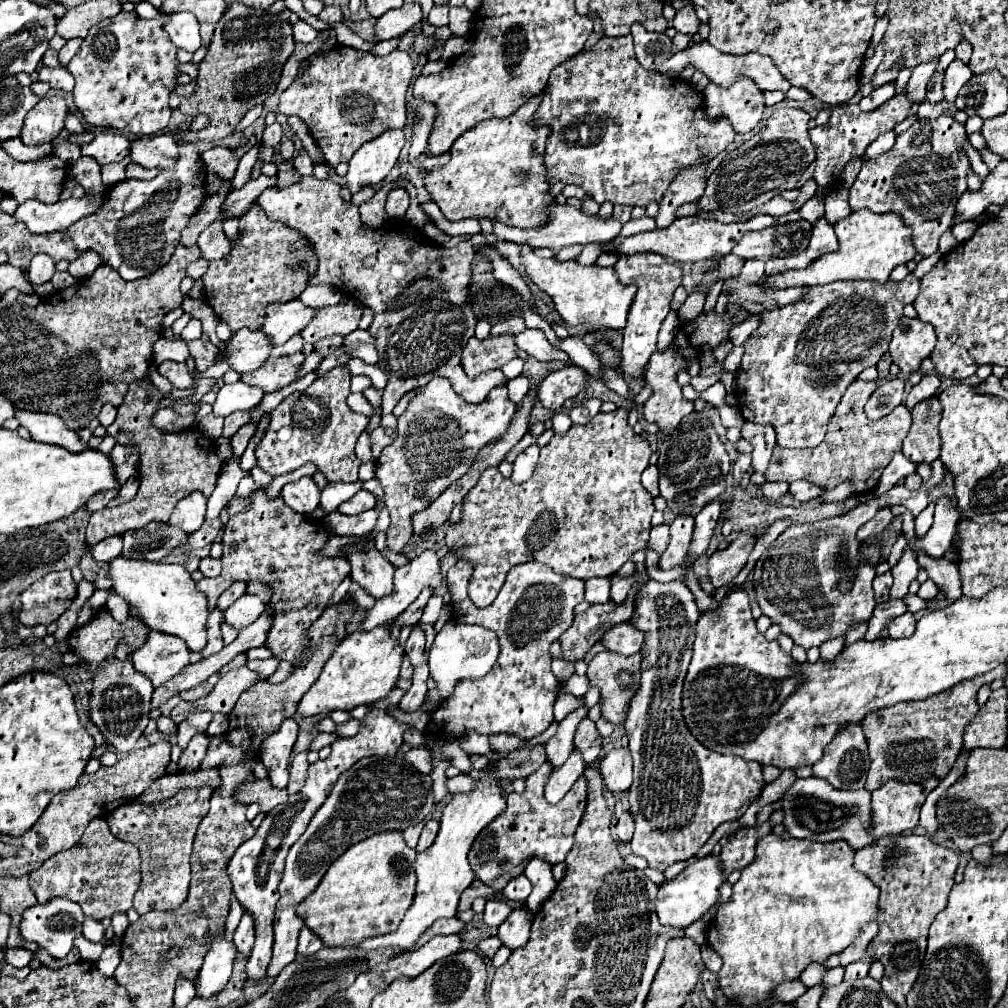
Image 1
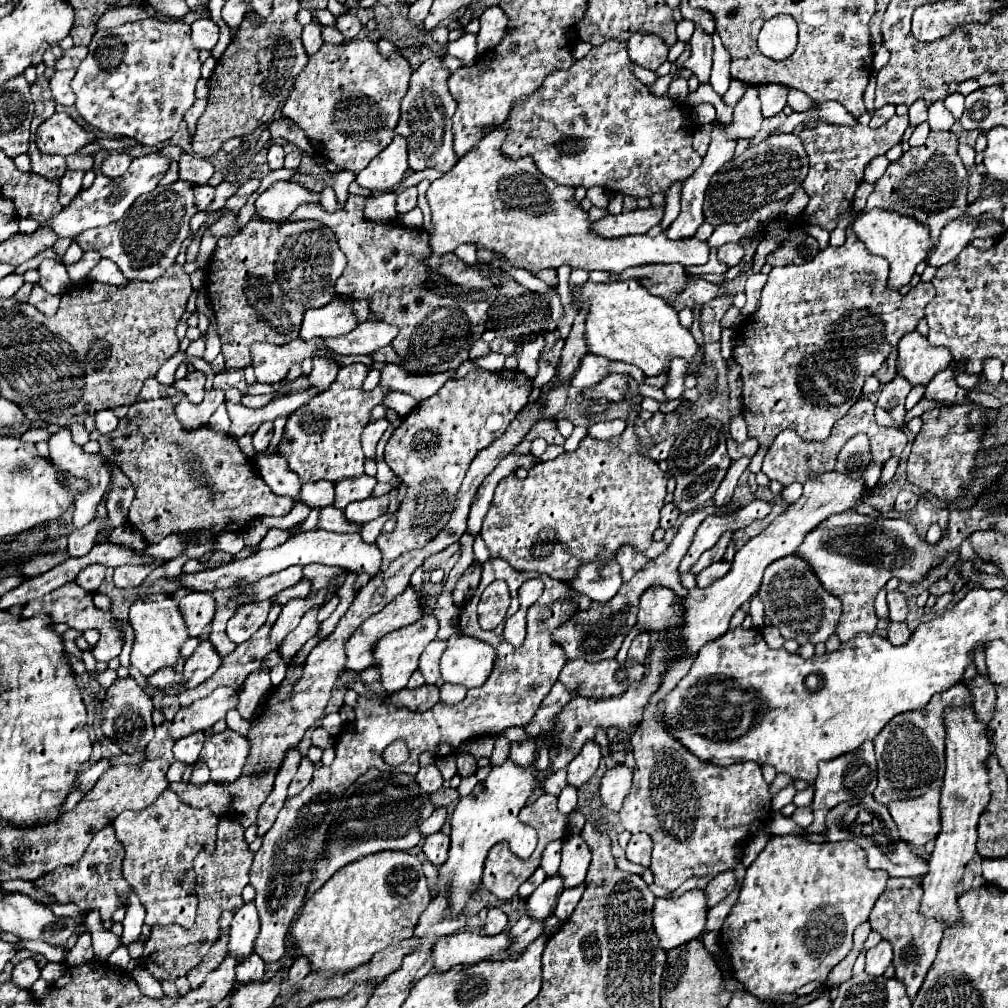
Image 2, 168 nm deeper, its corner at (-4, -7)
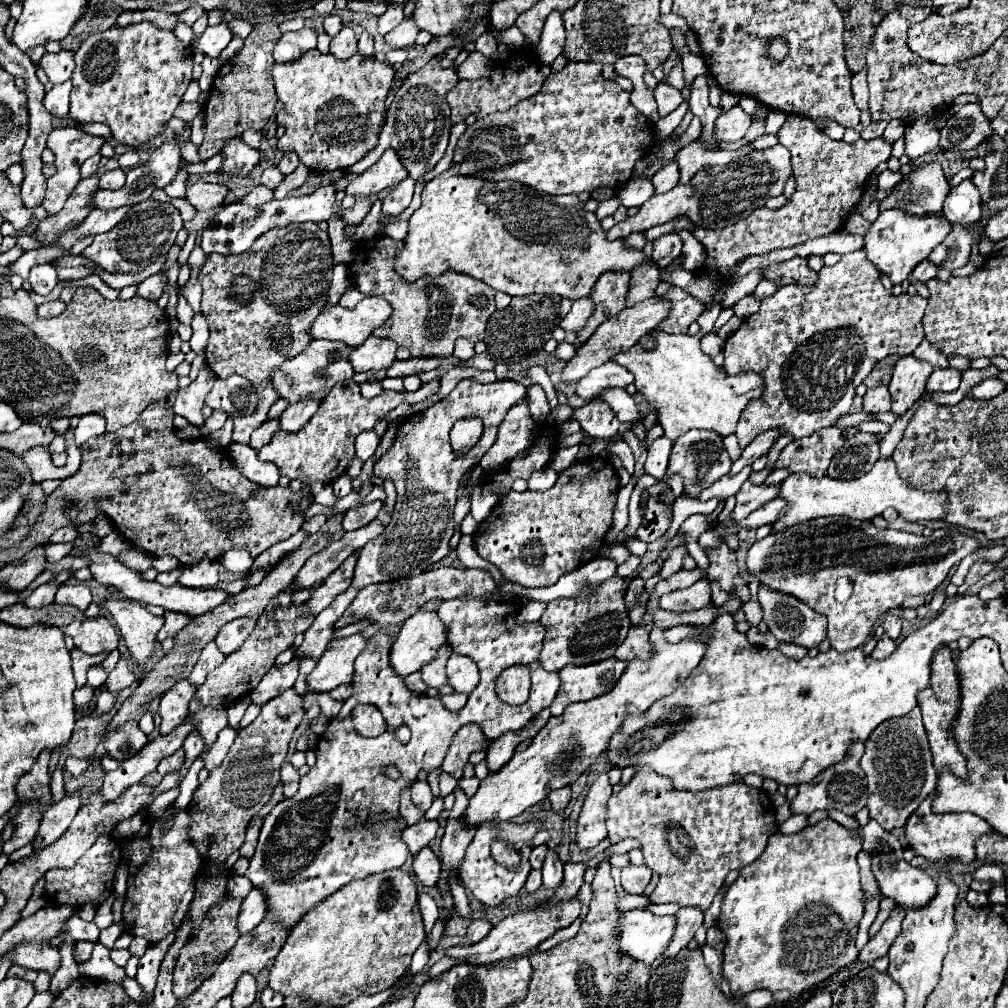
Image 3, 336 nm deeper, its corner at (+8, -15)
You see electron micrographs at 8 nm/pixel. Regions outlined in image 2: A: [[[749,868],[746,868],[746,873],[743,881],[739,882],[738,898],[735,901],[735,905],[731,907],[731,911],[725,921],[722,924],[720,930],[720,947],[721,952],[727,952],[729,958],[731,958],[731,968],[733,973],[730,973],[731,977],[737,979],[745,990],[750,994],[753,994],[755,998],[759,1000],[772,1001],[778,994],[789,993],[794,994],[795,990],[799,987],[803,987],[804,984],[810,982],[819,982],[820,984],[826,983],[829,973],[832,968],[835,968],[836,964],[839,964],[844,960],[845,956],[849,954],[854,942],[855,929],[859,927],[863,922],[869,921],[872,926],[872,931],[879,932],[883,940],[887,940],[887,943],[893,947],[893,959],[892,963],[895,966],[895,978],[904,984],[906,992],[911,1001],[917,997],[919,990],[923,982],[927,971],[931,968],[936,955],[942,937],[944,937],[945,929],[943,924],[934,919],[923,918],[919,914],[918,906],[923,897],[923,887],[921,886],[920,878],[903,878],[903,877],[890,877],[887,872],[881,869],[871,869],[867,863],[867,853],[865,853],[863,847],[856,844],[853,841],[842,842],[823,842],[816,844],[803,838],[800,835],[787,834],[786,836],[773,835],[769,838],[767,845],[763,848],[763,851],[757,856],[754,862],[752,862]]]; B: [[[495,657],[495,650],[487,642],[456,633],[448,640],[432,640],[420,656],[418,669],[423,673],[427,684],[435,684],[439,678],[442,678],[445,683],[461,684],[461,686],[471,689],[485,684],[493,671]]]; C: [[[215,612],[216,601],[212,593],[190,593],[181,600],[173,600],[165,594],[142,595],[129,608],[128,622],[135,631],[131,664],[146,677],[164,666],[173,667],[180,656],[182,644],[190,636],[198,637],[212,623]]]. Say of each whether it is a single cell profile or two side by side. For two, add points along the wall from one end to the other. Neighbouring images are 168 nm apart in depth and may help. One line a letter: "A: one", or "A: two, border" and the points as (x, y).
A: two, border (890, 877), (870, 910), (868, 920)
B: two, border (446, 640), (446, 648), (440, 655), (439, 660), (439, 671), (442, 677)
C: two, border (177, 600), (177, 607), (189, 636)

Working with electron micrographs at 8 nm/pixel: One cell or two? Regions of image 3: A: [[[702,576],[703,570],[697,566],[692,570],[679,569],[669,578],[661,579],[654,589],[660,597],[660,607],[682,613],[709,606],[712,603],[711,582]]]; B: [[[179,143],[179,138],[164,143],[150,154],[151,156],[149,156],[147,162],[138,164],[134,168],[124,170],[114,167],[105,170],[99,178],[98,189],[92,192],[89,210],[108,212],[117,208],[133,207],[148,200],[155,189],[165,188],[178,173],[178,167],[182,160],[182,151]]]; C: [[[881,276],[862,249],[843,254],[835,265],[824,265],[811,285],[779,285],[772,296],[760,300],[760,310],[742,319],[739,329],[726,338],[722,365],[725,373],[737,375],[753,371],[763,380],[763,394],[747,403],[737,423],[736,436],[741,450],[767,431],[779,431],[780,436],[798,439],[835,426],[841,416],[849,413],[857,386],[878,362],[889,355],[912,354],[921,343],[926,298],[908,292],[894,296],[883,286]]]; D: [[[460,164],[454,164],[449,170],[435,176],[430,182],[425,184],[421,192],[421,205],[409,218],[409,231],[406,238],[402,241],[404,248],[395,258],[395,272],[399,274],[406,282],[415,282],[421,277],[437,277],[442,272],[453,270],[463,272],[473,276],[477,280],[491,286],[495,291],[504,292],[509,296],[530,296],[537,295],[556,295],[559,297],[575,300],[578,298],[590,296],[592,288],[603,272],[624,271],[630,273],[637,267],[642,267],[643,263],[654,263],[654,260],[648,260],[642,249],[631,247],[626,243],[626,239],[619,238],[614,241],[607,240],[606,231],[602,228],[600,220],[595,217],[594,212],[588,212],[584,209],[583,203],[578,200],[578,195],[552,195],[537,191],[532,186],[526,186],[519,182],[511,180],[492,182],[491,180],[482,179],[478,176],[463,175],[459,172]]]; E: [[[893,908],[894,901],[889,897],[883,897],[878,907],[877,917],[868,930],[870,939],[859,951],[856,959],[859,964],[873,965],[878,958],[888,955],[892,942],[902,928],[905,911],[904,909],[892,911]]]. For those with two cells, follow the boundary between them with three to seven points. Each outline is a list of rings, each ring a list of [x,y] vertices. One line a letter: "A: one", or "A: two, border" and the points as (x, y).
A: two, border (701, 578), (686, 587), (666, 591), (660, 597)
B: two, border (126, 170), (125, 179), (121, 187), (115, 189), (98, 188)
C: one
D: one
E: two, border (892, 911), (882, 925), (870, 937)

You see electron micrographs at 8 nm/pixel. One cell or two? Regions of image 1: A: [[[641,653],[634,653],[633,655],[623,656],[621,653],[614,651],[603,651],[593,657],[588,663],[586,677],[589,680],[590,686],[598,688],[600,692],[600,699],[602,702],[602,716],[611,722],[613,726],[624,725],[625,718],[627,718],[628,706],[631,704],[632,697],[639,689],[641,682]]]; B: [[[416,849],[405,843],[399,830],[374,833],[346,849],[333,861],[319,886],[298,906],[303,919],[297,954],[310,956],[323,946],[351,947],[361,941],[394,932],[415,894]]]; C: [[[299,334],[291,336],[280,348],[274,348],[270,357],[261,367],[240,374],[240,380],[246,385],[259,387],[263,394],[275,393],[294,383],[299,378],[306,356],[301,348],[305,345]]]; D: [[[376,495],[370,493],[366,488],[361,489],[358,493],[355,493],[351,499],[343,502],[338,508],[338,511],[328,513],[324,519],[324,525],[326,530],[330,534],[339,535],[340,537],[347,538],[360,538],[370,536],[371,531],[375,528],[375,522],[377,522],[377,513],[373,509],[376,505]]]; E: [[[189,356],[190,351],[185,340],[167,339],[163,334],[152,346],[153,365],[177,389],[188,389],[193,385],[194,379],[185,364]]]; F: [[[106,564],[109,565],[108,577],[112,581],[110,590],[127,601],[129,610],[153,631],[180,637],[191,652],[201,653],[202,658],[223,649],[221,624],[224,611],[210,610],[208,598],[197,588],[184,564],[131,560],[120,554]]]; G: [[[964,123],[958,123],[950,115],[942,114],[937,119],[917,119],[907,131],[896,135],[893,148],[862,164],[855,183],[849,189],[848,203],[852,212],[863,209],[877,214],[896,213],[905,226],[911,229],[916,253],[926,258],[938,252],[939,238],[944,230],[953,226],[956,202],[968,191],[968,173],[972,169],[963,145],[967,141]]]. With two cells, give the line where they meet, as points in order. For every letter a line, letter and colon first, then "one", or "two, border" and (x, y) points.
A: one
B: two, border (304, 924), (319, 937), (324, 945)
C: one
D: two, border (372, 509), (351, 515), (338, 510)
E: two, border (184, 363), (167, 359), (156, 366)
F: two, border (210, 610), (206, 620), (206, 643), (201, 653)
G: one

